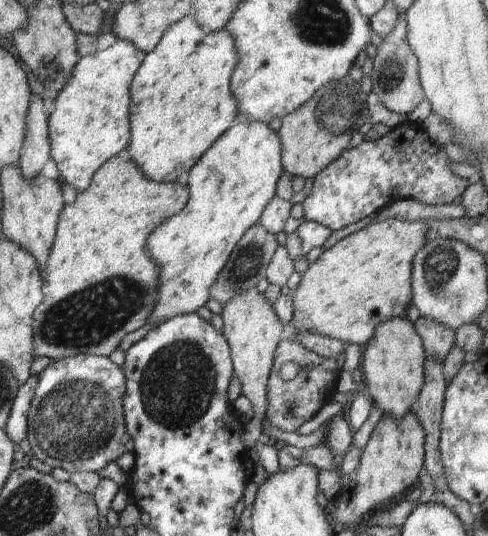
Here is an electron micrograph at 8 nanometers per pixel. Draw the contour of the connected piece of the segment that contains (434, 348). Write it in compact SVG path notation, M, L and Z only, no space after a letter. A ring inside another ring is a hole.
M421 315L414 322L414 326L422 339L426 355L443 362L452 345L456 343L455 332L438 321Z

